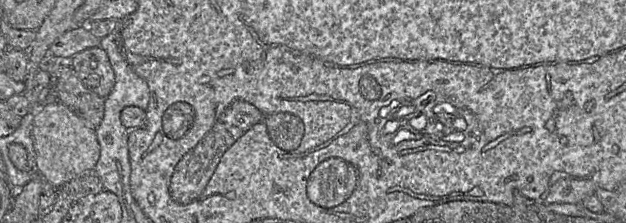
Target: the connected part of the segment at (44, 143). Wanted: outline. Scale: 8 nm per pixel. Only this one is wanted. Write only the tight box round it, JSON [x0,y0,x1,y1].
[32,102,100,188]

